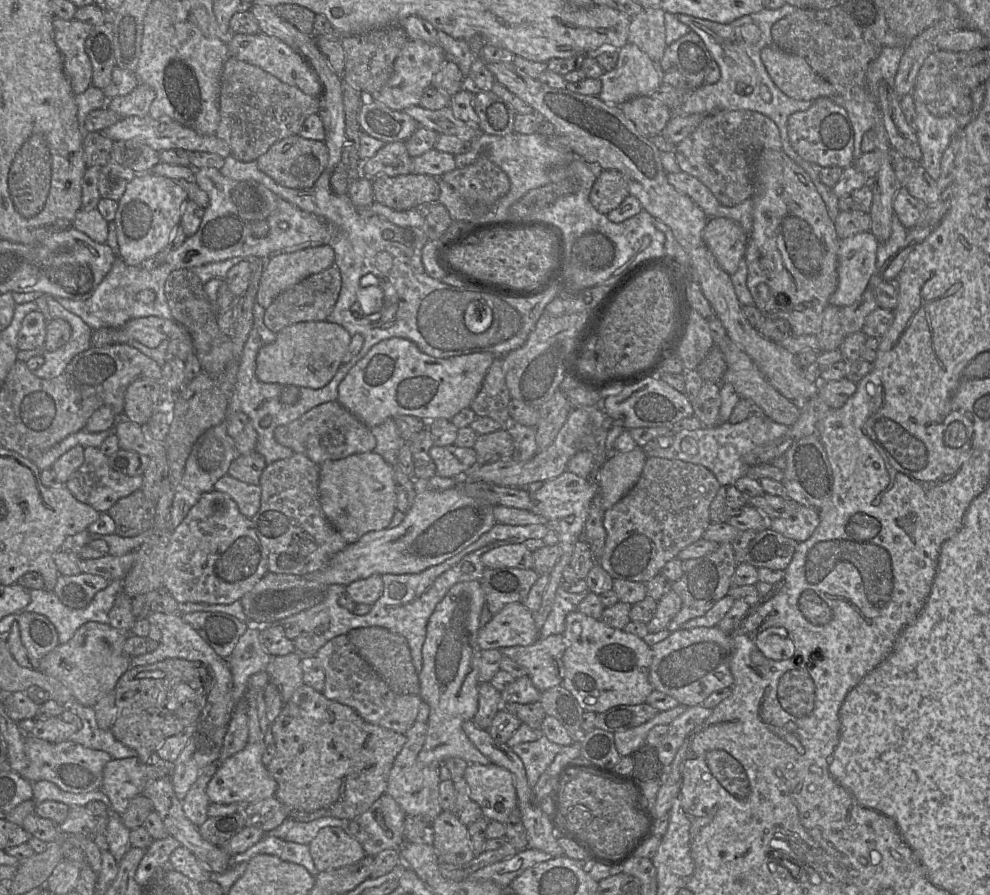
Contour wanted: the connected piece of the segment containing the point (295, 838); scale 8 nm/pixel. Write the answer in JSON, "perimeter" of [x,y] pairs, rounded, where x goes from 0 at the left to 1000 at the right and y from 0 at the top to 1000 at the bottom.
{"perimeter":[[[325,913],[312,918],[303,918],[290,914],[283,923],[270,932],[274,932],[288,940],[294,940],[302,943],[312,943],[327,924],[347,924],[348,917],[337,913]]]}

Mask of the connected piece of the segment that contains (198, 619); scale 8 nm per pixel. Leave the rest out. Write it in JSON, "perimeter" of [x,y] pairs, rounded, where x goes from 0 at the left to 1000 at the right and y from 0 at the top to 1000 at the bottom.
{"perimeter":[[[194,684],[183,686],[219,732],[230,736],[252,695],[224,684]]]}

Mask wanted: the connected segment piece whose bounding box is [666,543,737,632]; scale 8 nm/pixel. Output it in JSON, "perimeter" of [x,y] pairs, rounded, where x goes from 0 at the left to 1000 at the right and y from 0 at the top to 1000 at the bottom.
{"perimeter":[[[728,607],[723,615],[715,620],[690,627],[691,641],[679,654],[679,659],[689,670],[689,677],[673,703],[681,706],[687,703],[692,695],[713,686],[727,669],[735,664],[740,655],[739,645],[743,632],[744,628],[738,607]]]}

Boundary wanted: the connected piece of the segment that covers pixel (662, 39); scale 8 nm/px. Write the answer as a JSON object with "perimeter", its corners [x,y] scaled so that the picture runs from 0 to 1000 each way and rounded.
{"perimeter":[[[652,9],[636,23],[634,48],[641,49],[661,70],[668,68],[674,54],[671,16],[669,10]]]}

